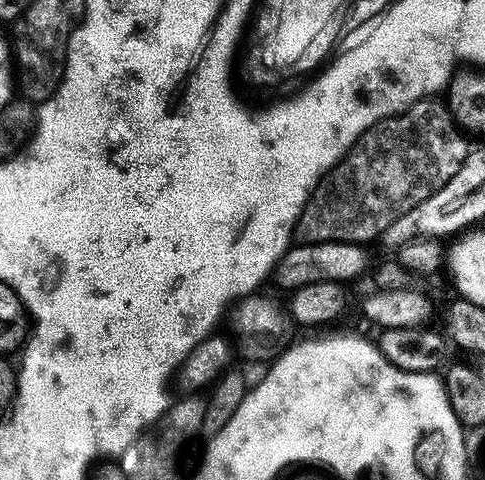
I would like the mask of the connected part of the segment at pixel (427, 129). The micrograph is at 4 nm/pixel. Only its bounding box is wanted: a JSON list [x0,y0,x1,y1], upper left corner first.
[294,97,465,245]

